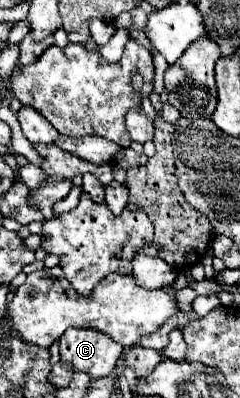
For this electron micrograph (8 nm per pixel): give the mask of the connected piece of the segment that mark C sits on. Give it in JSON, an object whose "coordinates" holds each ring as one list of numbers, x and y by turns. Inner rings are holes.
{"coordinates":[[71,328,59,338,61,362,75,372,85,372,91,378,103,378,117,366,123,346,103,336,97,330]]}

